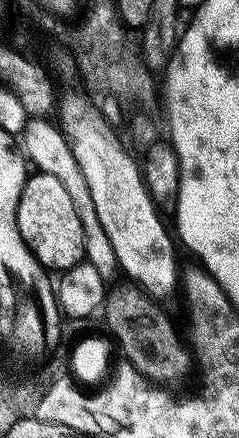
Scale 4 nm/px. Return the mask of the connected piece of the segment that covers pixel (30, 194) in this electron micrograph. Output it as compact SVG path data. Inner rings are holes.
M42 171L25 178L16 220L22 241L32 250L40 266L49 272L63 273L85 262L82 223L66 189L55 177L50 177L50 173Z

